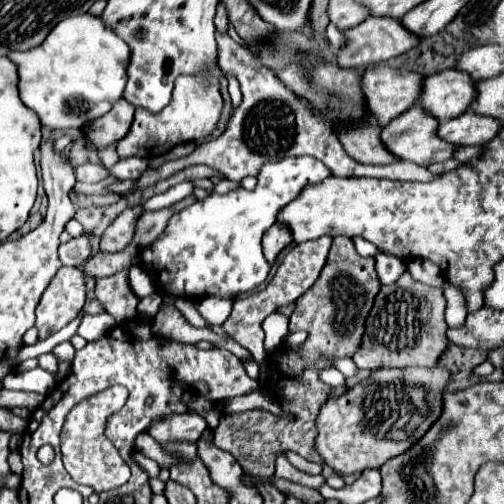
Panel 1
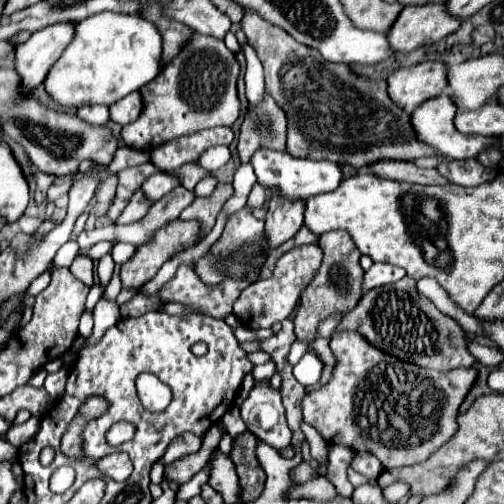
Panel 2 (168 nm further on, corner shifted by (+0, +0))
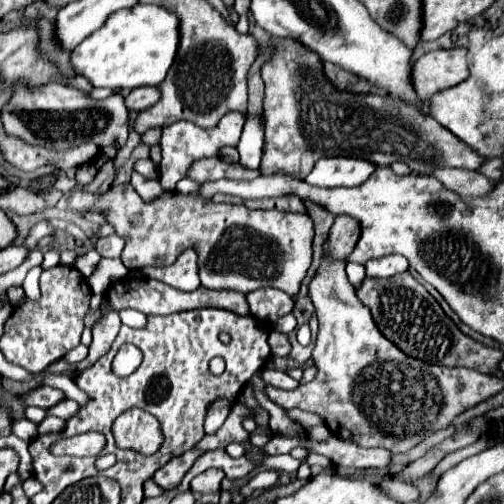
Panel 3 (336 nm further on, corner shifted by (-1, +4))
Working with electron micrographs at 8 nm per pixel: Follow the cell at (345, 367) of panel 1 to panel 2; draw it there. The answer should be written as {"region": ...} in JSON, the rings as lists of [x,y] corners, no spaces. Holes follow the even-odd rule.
{"region":[[[240,326],[233,330],[235,337],[239,342],[255,341],[258,339],[265,339],[273,335],[272,329],[252,330],[248,327]]]}

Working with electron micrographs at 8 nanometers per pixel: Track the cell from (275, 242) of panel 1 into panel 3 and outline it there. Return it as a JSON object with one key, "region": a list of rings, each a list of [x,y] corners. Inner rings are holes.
{"region":[[[275,39],[277,51],[275,57],[263,65],[261,75],[265,81],[265,99],[263,99],[263,115],[265,115],[265,147],[263,161],[259,171],[263,175],[269,173],[291,173],[299,179],[305,179],[313,169],[315,161],[321,157],[363,157],[375,165],[391,165],[393,161],[403,161],[411,167],[415,175],[431,175],[441,167],[457,167],[477,171],[485,157],[473,151],[467,143],[449,133],[443,125],[439,125],[433,117],[419,117],[419,113],[411,113],[407,105],[399,105],[399,101],[391,101],[391,97],[381,95],[355,95],[337,91],[321,71],[321,57],[315,51],[303,49],[293,39]]]}

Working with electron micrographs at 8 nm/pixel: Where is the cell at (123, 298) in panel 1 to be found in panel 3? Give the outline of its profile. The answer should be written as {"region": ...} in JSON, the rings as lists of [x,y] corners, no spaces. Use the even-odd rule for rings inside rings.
{"region":[[[111,185],[105,193],[89,193],[85,189],[77,189],[69,195],[67,207],[71,211],[99,211],[105,215],[107,223],[115,227],[115,233],[125,239],[123,249],[123,265],[127,269],[137,267],[151,267],[151,265],[171,265],[177,255],[195,245],[199,253],[199,277],[201,286],[211,289],[235,289],[241,293],[249,293],[261,287],[275,287],[285,291],[293,301],[297,301],[297,293],[301,281],[311,265],[311,243],[313,243],[313,221],[309,215],[301,213],[287,213],[287,211],[253,211],[245,205],[231,205],[231,203],[213,203],[211,199],[203,199],[199,195],[183,195],[179,191],[165,191],[153,201],[143,201],[137,191],[125,185]]]}

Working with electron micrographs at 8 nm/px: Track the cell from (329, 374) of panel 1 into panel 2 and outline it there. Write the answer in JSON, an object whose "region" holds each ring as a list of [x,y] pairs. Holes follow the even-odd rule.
{"region":[[[306,353],[300,359],[300,363],[294,367],[294,377],[304,387],[316,385],[320,381],[320,377],[322,377],[322,363],[316,357],[312,357],[310,353]]]}

